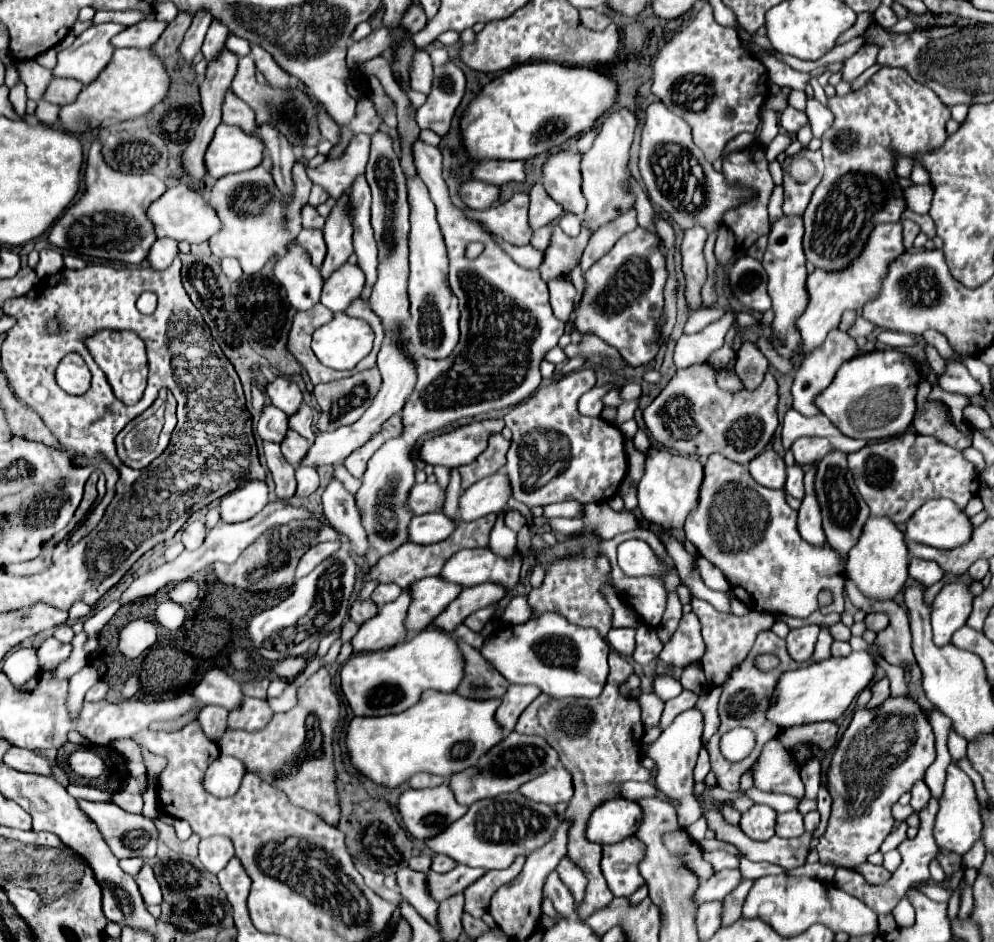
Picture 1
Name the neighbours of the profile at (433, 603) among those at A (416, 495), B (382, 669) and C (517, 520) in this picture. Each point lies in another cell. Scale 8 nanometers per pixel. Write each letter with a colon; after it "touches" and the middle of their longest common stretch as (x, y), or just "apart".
A: apart
B: touches (420, 631)
C: apart

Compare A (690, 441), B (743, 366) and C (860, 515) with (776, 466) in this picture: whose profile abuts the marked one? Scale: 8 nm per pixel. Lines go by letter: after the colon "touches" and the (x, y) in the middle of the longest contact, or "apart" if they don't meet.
A: touches (756, 455)
B: apart
C: apart

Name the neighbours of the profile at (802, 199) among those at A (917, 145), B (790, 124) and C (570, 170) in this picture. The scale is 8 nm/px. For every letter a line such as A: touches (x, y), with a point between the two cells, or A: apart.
A: touches (812, 193)
B: apart
C: apart

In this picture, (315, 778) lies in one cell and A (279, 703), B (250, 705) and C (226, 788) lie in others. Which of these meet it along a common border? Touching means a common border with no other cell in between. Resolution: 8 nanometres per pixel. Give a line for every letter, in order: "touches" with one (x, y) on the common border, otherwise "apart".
A: touches (291, 707)
B: touches (252, 731)
C: touches (236, 759)

